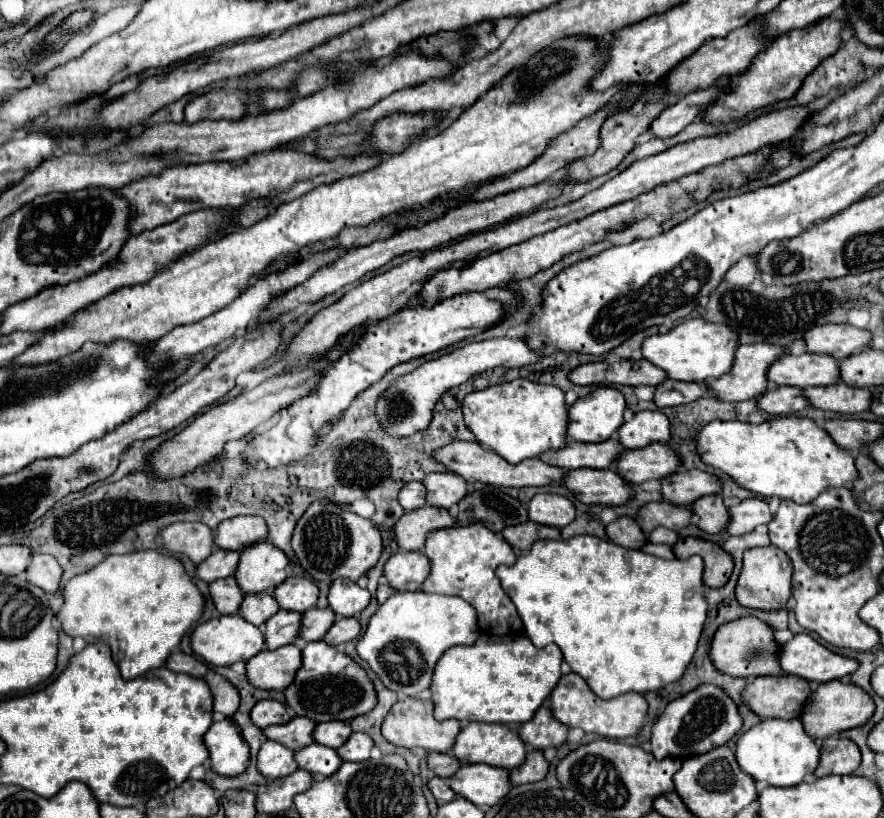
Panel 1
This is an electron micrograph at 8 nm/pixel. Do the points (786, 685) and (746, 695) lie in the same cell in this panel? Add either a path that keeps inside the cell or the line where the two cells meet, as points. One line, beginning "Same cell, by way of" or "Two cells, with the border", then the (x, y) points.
Same cell, by way of (766, 697)

